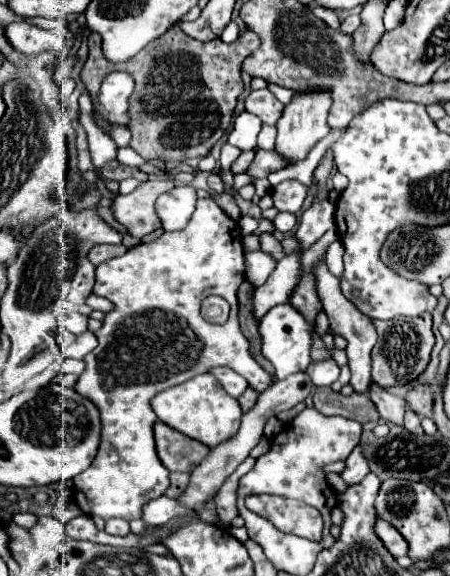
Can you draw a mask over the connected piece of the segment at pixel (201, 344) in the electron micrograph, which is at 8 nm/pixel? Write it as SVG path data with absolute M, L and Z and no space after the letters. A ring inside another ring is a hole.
M197 198L197 208L183 230L165 232L161 238L149 244L137 244L127 254L107 260L95 268L95 288L97 296L105 296L115 304L115 310L105 314L101 330L95 332L99 346L85 356L85 370L79 376L75 390L93 400L101 412L101 444L95 460L87 470L75 476L75 502L87 516L125 518L133 520L141 516L141 506L165 492L169 486L169 472L161 464L153 442L153 424L157 422L149 400L197 374L203 374L215 366L227 366L241 374L249 386L263 392L271 378L269 374L251 358L249 342L239 330L237 322L237 288L245 280L245 252L241 246L241 228L231 220L217 202L209 198ZM207 296L223 296L231 304L229 320L223 326L209 324L201 318L199 306Z

